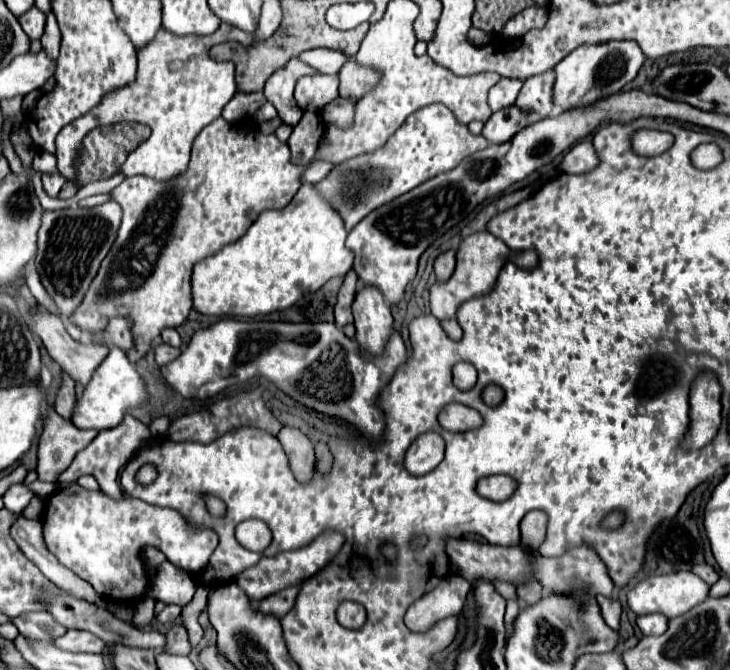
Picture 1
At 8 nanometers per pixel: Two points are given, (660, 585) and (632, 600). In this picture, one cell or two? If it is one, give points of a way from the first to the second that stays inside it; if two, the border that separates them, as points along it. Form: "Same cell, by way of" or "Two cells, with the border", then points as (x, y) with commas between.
Same cell, by way of (647, 596)

